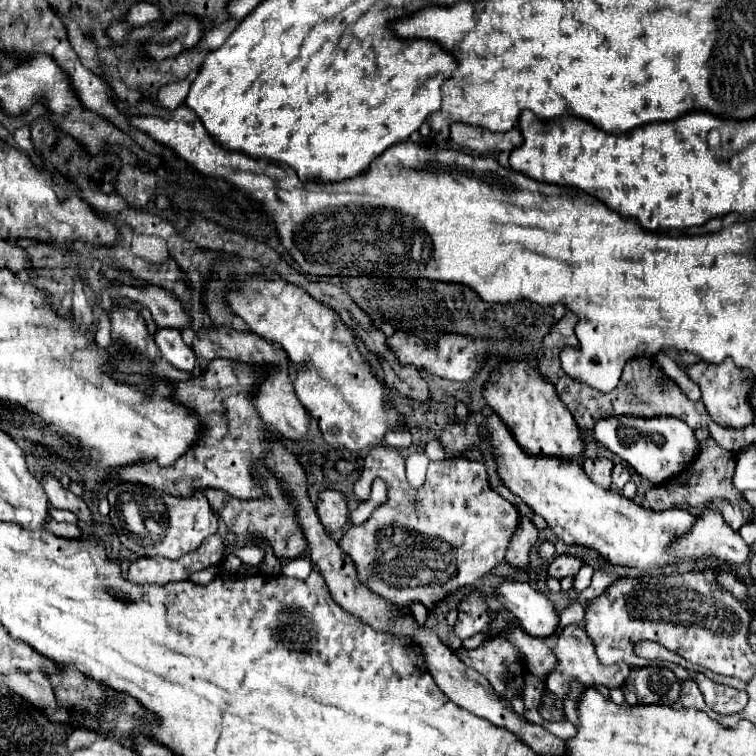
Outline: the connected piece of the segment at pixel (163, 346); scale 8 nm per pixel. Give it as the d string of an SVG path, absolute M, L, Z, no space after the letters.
M159 328L155 332L155 342L167 362L171 362L175 368L181 370L193 370L195 368L195 352L181 340L181 332L177 328Z

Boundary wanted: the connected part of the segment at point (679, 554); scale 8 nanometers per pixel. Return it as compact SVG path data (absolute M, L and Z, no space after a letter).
M705 508L701 512L701 516L697 516L693 528L689 528L689 532L675 538L675 542L669 546L669 554L673 558L681 558L681 560L697 560L697 558L715 556L721 562L727 560L731 564L745 564L751 556L751 548L743 542L743 538L735 530L731 530L725 524L723 516L717 508Z

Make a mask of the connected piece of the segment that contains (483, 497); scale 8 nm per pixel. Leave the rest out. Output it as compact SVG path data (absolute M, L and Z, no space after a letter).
M377 446L367 452L361 478L354 485L354 493L359 499L368 499L375 478L385 480L387 500L375 508L371 518L361 526L349 526L339 540L341 550L353 558L361 582L381 598L393 602L399 608L411 606L413 602L425 604L431 612L437 608L439 600L455 592L461 586L473 584L477 578L495 568L505 552L513 532L519 526L519 512L507 500L503 500L487 480L487 470L481 462L471 462L467 458L447 458L429 462L427 480L421 488L409 486L403 468L403 454L389 446Z

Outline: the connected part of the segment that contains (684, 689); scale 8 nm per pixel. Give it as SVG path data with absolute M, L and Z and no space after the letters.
M685 680L681 684L681 696L679 702L683 704L683 708L697 708L697 710L705 710L705 702L703 696L697 688L697 684L693 680Z

